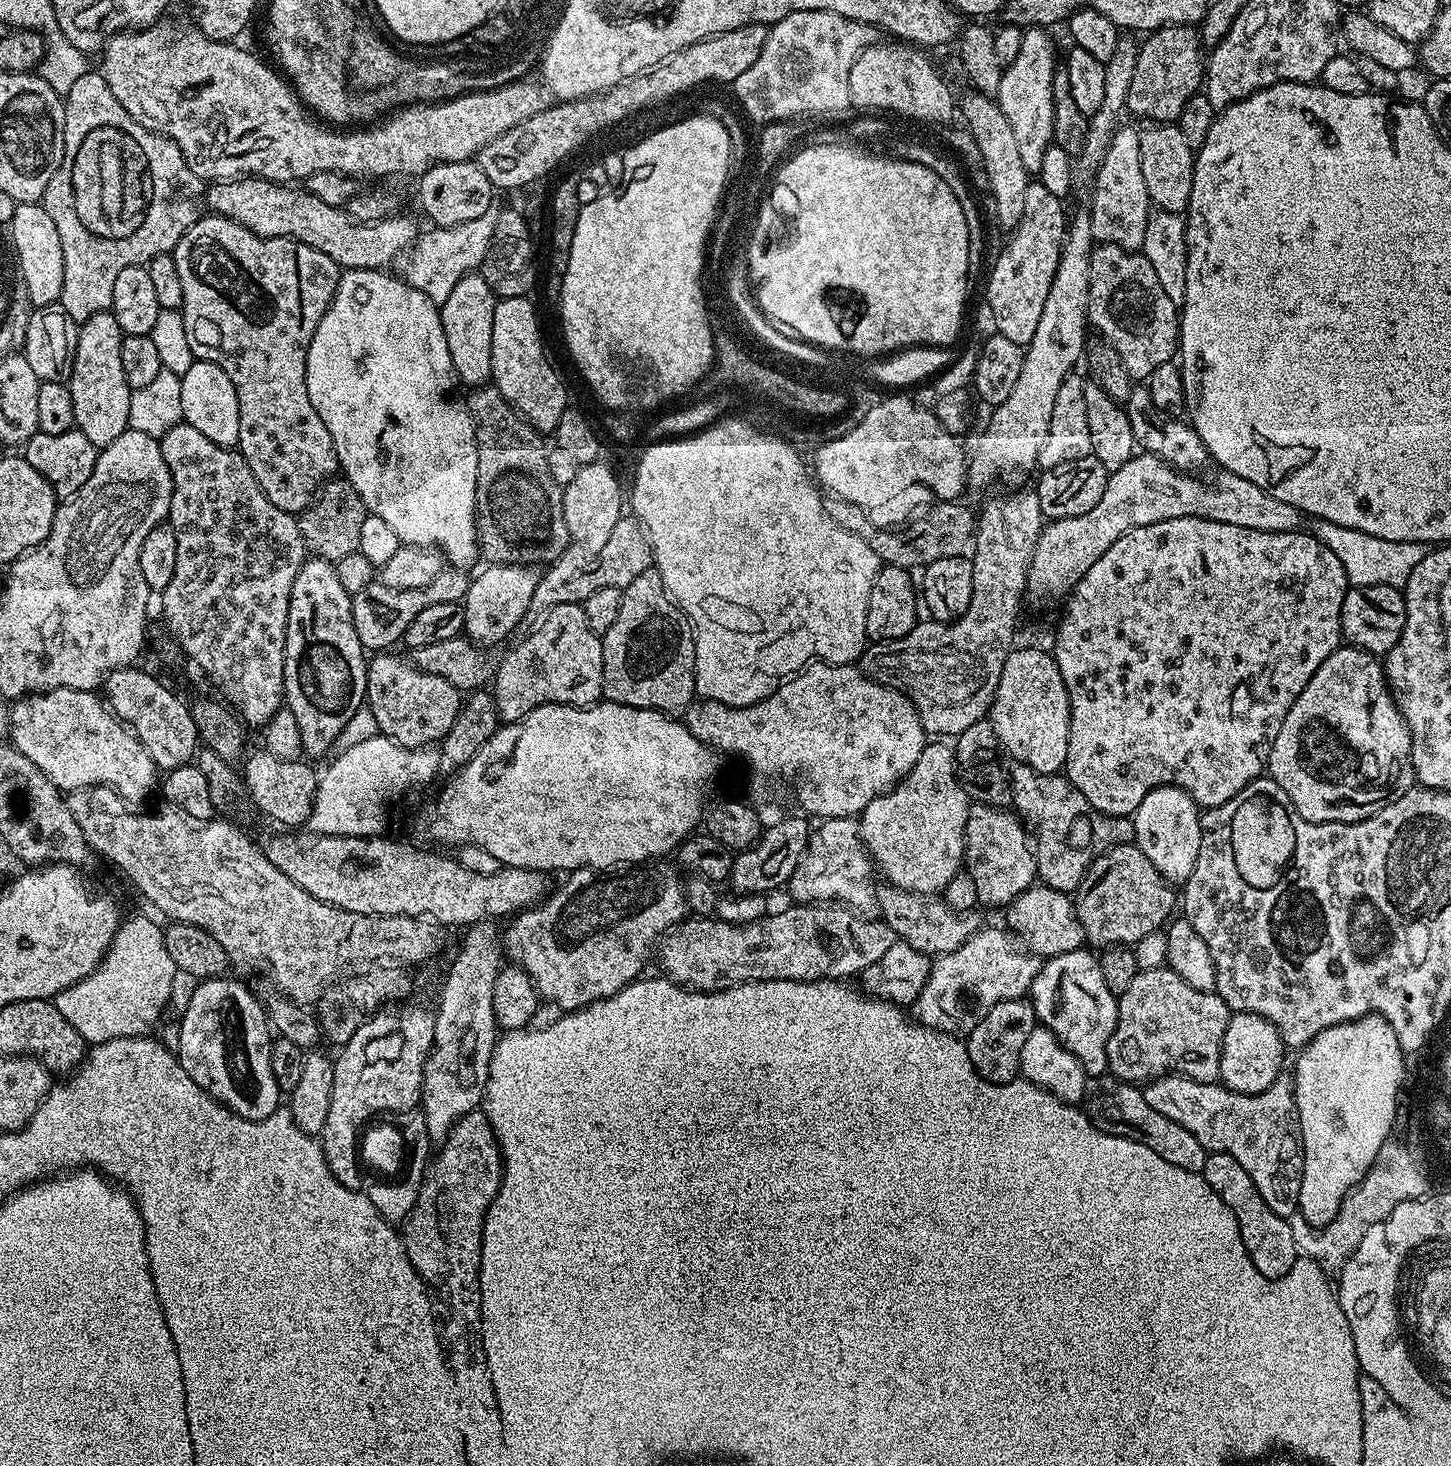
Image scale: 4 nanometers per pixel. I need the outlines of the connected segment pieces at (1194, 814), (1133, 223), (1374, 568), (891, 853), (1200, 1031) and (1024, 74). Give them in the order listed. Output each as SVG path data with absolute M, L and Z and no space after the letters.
M1155 788L1142 798L1138 810L1131 817L1136 831L1135 845L1154 862L1154 870L1162 874L1173 886L1183 885L1198 862L1198 850L1202 842L1200 829L1201 809L1180 788Z
M1117 127L1099 168L1092 188L1092 238L1100 244L1113 244L1127 252L1143 249L1148 213L1154 205L1142 179L1142 161L1138 159L1140 132L1137 129Z
M1316 518L1311 524L1311 535L1317 536L1327 548L1338 554L1338 562L1342 562L1342 570L1346 570L1346 578L1353 588L1394 586L1403 589L1426 551L1425 545L1419 542L1390 542L1386 538L1374 538L1374 534L1362 534L1362 530L1350 530L1350 526L1338 526L1329 520Z
M948 742L925 743L918 762L911 772L897 783L890 792L884 792L860 813L860 837L872 863L885 876L893 888L921 892L924 896L943 893L946 882L962 870L964 863L964 835L970 801L960 784L956 771L956 750Z
M1172 968L1139 970L1126 992L1118 997L1116 1029L1108 1043L1108 1072L1137 1086L1176 1073L1203 1084L1215 1084L1220 1078L1222 1038L1229 1015L1229 1006L1221 996L1194 990Z
M1032 26L1024 32L1022 46L1018 50L1018 58L1006 65L1002 74L1002 82L994 94L1002 114L1010 121L1014 129L1014 139L1018 142L1018 151L1022 157L1022 166L1026 166L1029 174L1039 173L1042 157L1054 143L1054 74L1058 67L1056 48L1047 36L1045 29Z

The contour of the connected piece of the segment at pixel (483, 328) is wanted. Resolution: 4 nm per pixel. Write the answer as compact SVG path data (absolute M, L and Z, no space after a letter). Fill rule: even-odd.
M479 274L464 276L450 290L450 298L439 305L446 346L450 346L450 362L456 379L469 389L487 385L492 379L492 339L494 338L494 306L498 297L486 286Z

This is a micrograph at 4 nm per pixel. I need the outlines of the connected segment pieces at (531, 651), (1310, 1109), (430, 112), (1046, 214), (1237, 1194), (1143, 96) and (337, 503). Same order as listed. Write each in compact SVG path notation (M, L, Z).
M563 604L549 612L547 616L539 621L540 628L536 628L529 634L525 640L520 640L513 646L512 650L496 665L496 675L494 677L494 695L496 698L496 712L500 716L501 721L511 722L521 720L526 714L530 714L530 710L534 710L543 704L571 704L573 706L591 706L601 699L604 690L604 667L602 666L602 646L603 639L590 626L590 622L586 622L586 614L583 607L578 604Z
M1359 1016L1344 1024L1322 1030L1305 1048L1299 1049L1294 1071L1296 1118L1300 1147L1304 1154L1302 1190L1298 1194L1299 1208L1314 1214L1314 1198L1326 1198L1326 1184L1342 1184L1342 1178L1354 1178L1350 1170L1369 1172L1378 1158L1382 1144L1390 1140L1397 1123L1392 1109L1393 1092L1400 1079L1400 1040L1382 1016Z
M157 22L149 24L147 28L118 32L115 36L110 37L102 49L102 57L104 56L102 75L104 81L110 86L114 98L118 98L118 102L122 102L122 110L126 110L126 114L130 114L130 118L134 118L134 122L146 126L146 130L157 132L158 135L164 136L168 140L173 140L178 146L178 150L182 150L190 170L194 170L194 174L204 182L223 182L246 176L258 176L262 180L274 180L277 182L304 182L307 181L309 176L319 172L337 172L343 176L353 178L361 178L360 176L396 176L401 172L404 176L419 178L423 176L427 168L435 164L472 160L483 144L489 144L491 140L506 134L506 130L526 122L534 114L545 112L546 109L551 107L554 98L543 83L536 82L536 84L531 84L530 79L523 78L508 83L504 82L499 86L485 87L483 90L468 90L472 92L466 93L465 96L456 94L452 100L433 102L431 104L409 104L407 108L398 108L387 118L381 119L371 126L364 126L368 128L360 128L357 132L346 132L350 130L337 130L332 126L322 126L321 121L313 118L309 109L304 107L291 83L275 67L272 67L273 69L267 68L254 53L247 52L244 48L239 48L239 43L226 40L210 40L206 36L201 36L199 31L183 32L182 29L175 28L172 24L164 23Z
M1029 183L1026 190L1026 207L1022 218L1011 233L1008 245L1000 252L992 273L988 276L988 308L992 311L992 324L1002 338L1021 346L1034 338L1038 322L1042 319L1042 306L1046 306L1046 294L1054 282L1058 270L1060 249L1066 239L1065 201L1050 194L1046 186Z
M1208 1153L1202 1175L1210 1190L1214 1190L1214 1194L1218 1194L1218 1198L1222 1198L1222 1202L1226 1202L1230 1210L1234 1210L1234 1218L1238 1218L1238 1230L1242 1234L1242 1242L1246 1246L1250 1262L1254 1262L1254 1266L1264 1276L1285 1276L1298 1259L1296 1233L1292 1232L1289 1221L1274 1214L1274 1210L1266 1206L1262 1194L1258 1194L1258 1186L1250 1182L1250 1174L1246 1174L1246 1170L1242 1170L1242 1166L1238 1166L1238 1162L1230 1158L1230 1154Z
M1167 24L1165 28L1157 28L1155 32L1147 33L1140 44L1138 62L1134 66L1134 78L1130 78L1127 111L1148 120L1144 122L1170 124L1179 121L1182 106L1186 106L1191 96L1197 95L1206 75L1206 60L1203 55L1200 57L1200 48L1202 49L1202 41L1197 29L1192 26Z
M333 478L319 489L312 503L299 513L300 533L305 549L313 557L333 562L346 558L346 554L359 552L362 542L362 522L370 515L368 508L358 498L358 490L350 481Z

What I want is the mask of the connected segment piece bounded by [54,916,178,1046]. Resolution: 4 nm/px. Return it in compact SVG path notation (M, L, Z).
M132 916L121 923L104 960L85 980L59 992L54 1003L89 1045L127 1036L147 1036L160 1020L178 973L166 951L164 928L148 916Z

